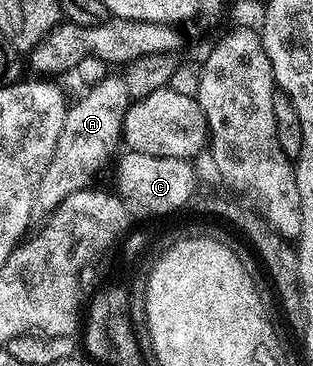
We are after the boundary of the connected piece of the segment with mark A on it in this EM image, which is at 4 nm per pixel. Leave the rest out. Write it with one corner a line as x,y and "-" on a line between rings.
110,74
103,77
98,84
88,85
84,89
85,93
77,101
70,103
65,110
63,118
63,130
59,130
59,142
55,146
55,154
51,158
51,166
47,166
47,174
39,182
37,191
37,204
45,207
45,210
52,210
63,202
63,198
77,196
80,188
85,187
93,172
116,150
117,144
122,143
121,122
128,110
131,97
127,90
127,82
124,75

